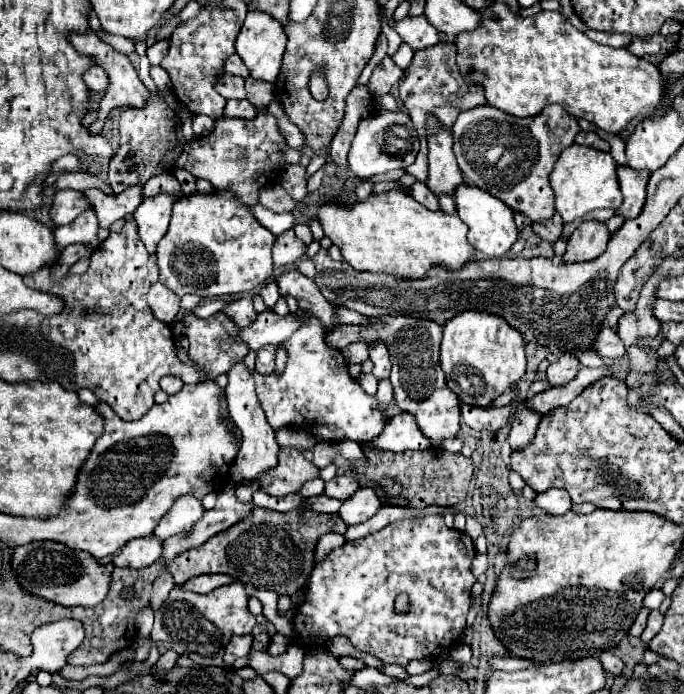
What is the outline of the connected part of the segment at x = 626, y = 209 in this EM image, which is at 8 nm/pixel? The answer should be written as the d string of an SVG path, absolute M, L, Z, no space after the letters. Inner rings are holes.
M619 166L617 176L623 192L623 204L615 214L625 220L635 218L645 206L645 184L649 180L649 172L635 172L629 166Z

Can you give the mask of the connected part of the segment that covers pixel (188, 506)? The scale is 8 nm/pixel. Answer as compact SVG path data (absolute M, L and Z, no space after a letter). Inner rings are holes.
M181 496L171 506L171 510L163 516L163 520L155 528L153 536L157 536L163 542L171 536L189 536L191 528L199 522L199 518L203 518L203 512L205 512L205 508L197 498Z

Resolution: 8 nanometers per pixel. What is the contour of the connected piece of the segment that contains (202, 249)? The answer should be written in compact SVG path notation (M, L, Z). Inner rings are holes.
M193 192L191 196L183 196L173 206L171 224L163 240L157 244L157 258L159 258L159 282L163 282L169 290L177 296L185 294L199 294L207 296L223 296L223 294L239 294L265 284L271 278L273 262L271 262L271 248L275 244L275 236L263 228L253 216L251 206L245 206L239 196L233 192Z

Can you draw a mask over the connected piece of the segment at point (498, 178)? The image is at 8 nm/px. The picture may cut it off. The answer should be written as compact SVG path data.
M553 104L543 108L539 116L517 118L493 106L479 106L461 112L451 132L455 140L453 152L465 184L487 190L533 222L553 216L555 208L549 174L561 152L573 144L579 132L577 120L567 110Z

